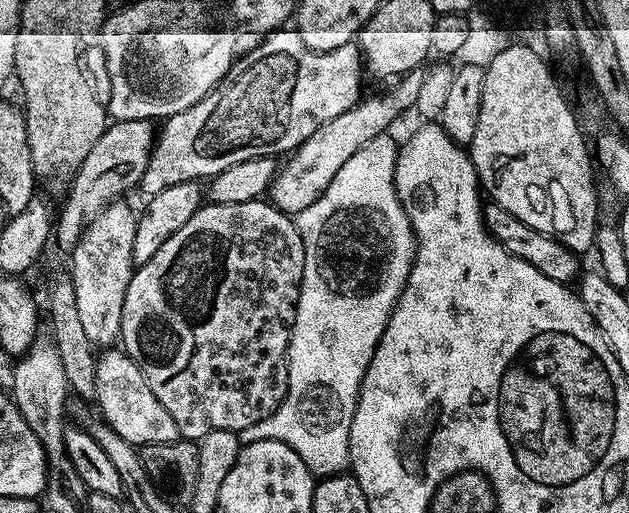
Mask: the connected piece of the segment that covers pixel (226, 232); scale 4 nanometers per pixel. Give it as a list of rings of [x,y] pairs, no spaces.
[[[263,199],[245,201],[237,205],[212,202],[202,205],[181,229],[161,245],[161,249],[158,249],[149,261],[136,266],[121,311],[121,347],[139,366],[149,389],[153,389],[153,397],[157,397],[157,401],[165,405],[182,438],[198,441],[205,437],[205,433],[213,433],[217,429],[242,433],[246,427],[257,425],[257,421],[269,417],[283,404],[287,392],[287,346],[295,324],[295,310],[299,304],[299,290],[304,273],[305,245],[301,241],[301,233],[295,227],[294,218],[286,211],[280,211],[274,203]]]

